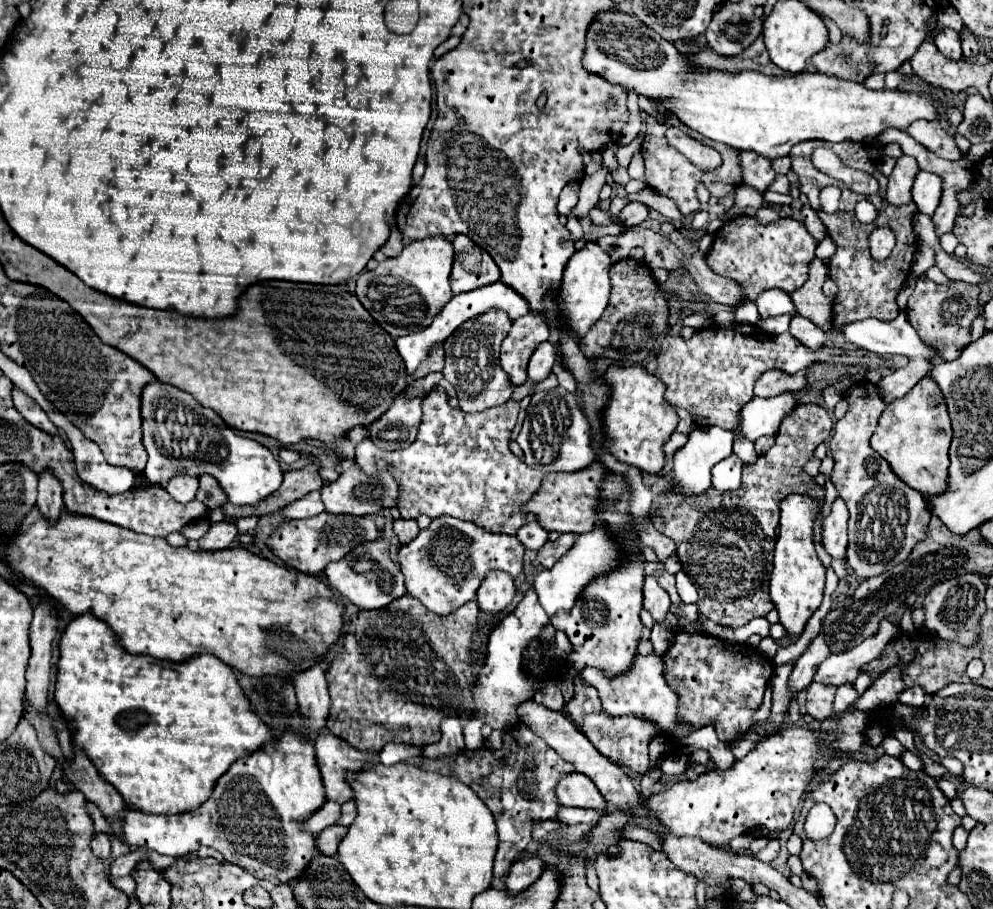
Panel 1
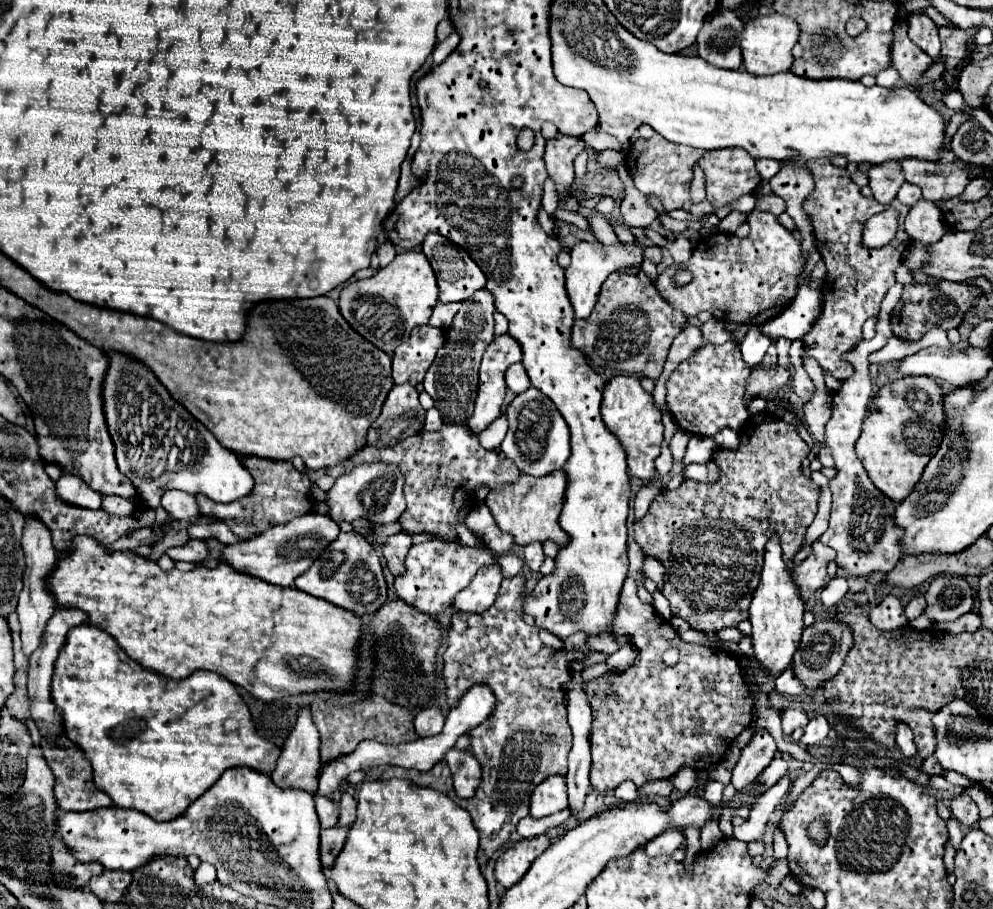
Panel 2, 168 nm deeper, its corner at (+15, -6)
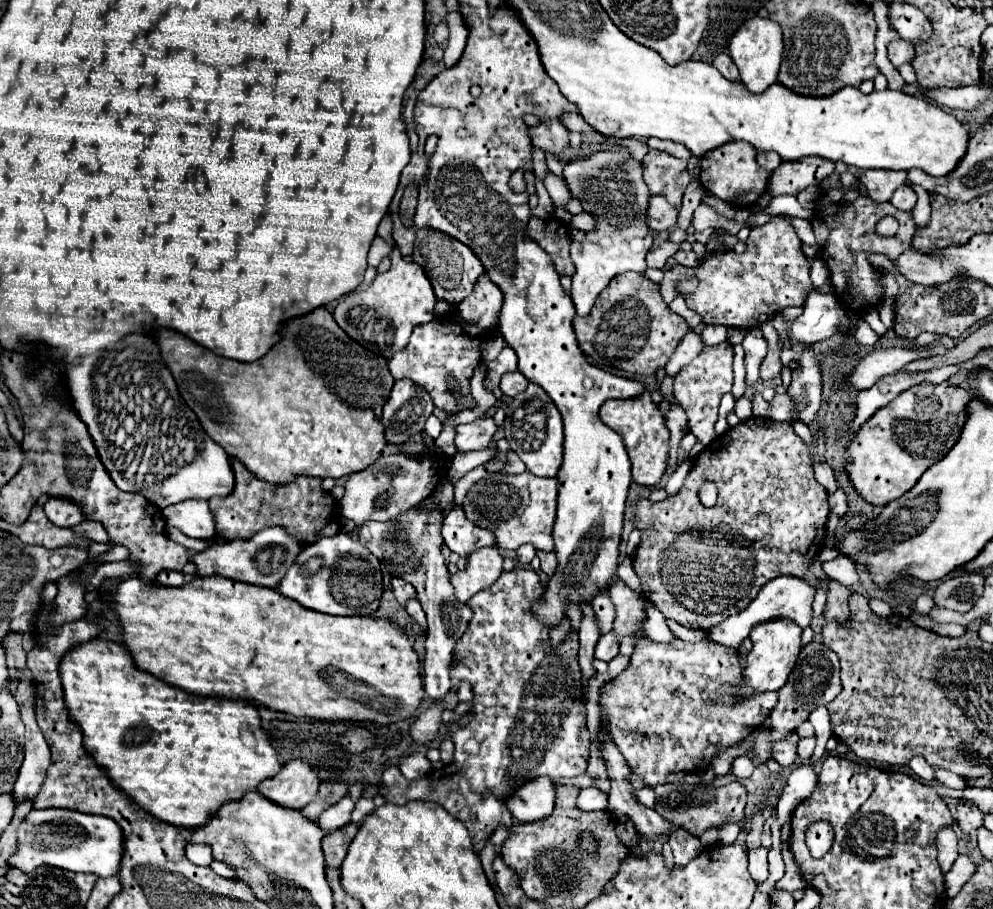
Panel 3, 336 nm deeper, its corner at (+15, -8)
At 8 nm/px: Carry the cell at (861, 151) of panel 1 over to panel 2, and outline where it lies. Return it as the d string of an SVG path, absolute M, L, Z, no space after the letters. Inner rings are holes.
M796 158L796 160L786 160L782 164L808 168L810 174L814 176L816 186L810 192L810 196L804 200L804 212L812 222L816 248L828 268L822 284L824 310L818 322L802 340L808 346L808 356L816 358L826 372L830 372L834 378L848 378L854 374L854 368L848 362L842 362L842 354L852 350L864 338L862 336L864 322L870 316L880 314L880 304L886 292L896 284L896 268L902 264L902 256L908 246L908 234L902 228L904 218L908 214L908 206L900 204L898 200L894 200L890 206L880 206L874 198L864 198L860 194L860 188L852 182L848 170L830 164L828 158L816 158L816 160ZM886 208L894 208L900 212L898 234L884 248L866 250L860 244L864 224L870 216Z

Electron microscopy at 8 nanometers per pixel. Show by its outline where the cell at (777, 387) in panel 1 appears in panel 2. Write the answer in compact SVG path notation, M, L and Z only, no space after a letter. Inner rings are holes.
M772 366L770 370L752 370L752 378L748 382L748 394L750 396L764 396L774 394L786 388L790 382L790 372L782 366Z

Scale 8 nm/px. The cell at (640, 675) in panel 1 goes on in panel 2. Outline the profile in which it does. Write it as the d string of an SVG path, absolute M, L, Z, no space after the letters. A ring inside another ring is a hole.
M624 644L618 652L610 654L606 658L606 666L608 666L608 674L622 674L626 672L636 660L636 650L632 648L632 644Z

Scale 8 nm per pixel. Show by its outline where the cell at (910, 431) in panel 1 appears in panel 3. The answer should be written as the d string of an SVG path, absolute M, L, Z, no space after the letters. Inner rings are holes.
M922 382L912 386L906 396L914 398L896 400L864 422L846 450L848 478L856 492L874 506L886 506L906 494L932 464L950 452L962 434L966 406L974 394L952 382L942 382L940 396L934 396L934 384Z

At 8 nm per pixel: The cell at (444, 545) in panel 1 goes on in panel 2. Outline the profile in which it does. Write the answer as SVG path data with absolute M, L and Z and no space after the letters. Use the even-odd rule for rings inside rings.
M426 540L422 544L414 544L406 556L406 570L394 576L396 596L418 608L426 614L442 614L452 608L454 596L464 590L476 572L484 566L496 564L496 556L488 548L466 546L460 542L444 542L444 540Z

